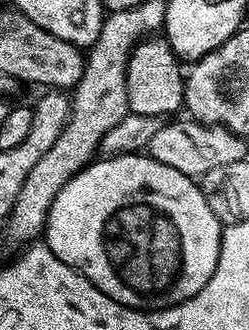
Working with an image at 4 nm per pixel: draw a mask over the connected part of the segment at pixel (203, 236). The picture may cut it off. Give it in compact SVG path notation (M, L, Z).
M132 154L129 156L109 156L96 159L94 162L82 168L75 177L53 198L53 206L47 215L47 227L45 229L45 243L48 248L61 258L61 262L68 264L73 270L77 270L97 290L109 294L113 302L121 302L126 308L138 308L140 310L154 310L157 308L171 308L175 304L185 302L193 298L209 282L213 270L217 270L217 258L221 254L221 238L224 225L220 224L217 214L209 210L209 202L205 202L205 194L202 187L192 177L181 174L181 170L173 170L173 166L165 166L165 162L157 162L149 154Z

